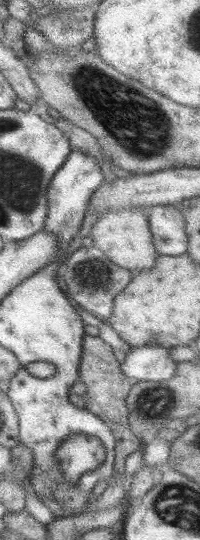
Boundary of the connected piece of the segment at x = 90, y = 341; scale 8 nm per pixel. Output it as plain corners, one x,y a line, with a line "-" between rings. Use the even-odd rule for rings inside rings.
88,335
85,338
83,364
80,379
88,386
89,404
88,409
94,411
110,426
117,436
118,461
115,466
115,476
125,476
126,460
130,454
145,447
147,441
138,436
130,422
129,396
136,381
123,372
123,363
116,359
115,348
107,344
99,336

